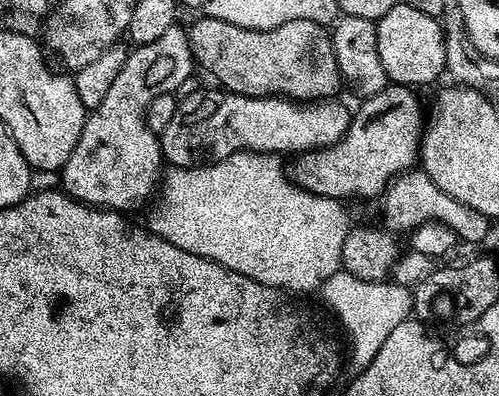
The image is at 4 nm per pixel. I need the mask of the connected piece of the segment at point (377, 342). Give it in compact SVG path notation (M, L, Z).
M347 270L336 271L323 281L319 288L319 296L337 314L337 319L349 330L349 355L347 351L347 371L350 376L358 375L371 361L375 361L375 353L379 353L387 336L403 325L413 315L413 292L402 283L394 283L380 279L379 281L363 281L363 277L355 277L355 273Z

